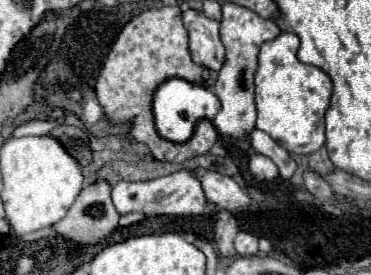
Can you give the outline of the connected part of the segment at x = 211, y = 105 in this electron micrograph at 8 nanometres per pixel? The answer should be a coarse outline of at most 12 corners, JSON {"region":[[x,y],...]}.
{"region":[[168,79],[154,93],[158,133],[192,137],[220,111],[212,89]]}

